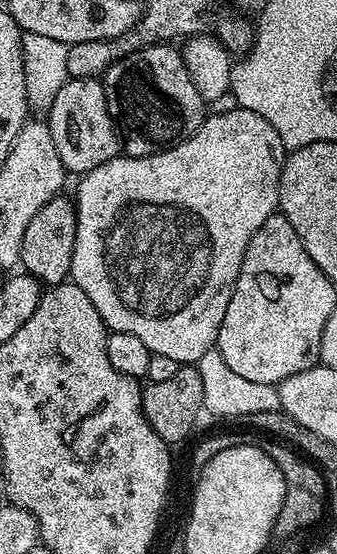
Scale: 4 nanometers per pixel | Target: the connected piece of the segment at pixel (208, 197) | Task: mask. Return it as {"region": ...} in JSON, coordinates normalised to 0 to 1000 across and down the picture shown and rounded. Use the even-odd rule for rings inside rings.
{"region":[[[706,191],[685,202],[617,206],[599,226],[561,249],[537,253],[501,269],[430,283],[356,276],[338,287],[312,291],[312,298],[288,298],[288,305],[261,309],[231,325],[234,339],[226,341],[223,352],[217,350],[228,428],[217,449],[208,509],[226,511],[240,529],[252,529],[264,543],[276,543],[276,558],[300,565],[306,585],[329,597],[395,601],[395,608],[415,612],[445,630],[451,641],[501,644],[534,659],[579,659],[650,617],[656,579],[668,579],[668,558],[697,520],[703,493],[715,493],[715,471],[727,464],[727,449],[739,449],[739,435],[751,435],[751,421],[763,421],[772,403],[798,399],[798,392],[819,386],[843,285],[846,267],[822,233],[810,233],[810,226],[786,218],[786,211]],[[745,280],[757,280],[763,292],[780,294],[780,301],[760,305],[748,323]]]}

